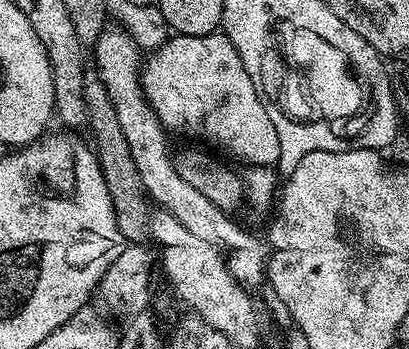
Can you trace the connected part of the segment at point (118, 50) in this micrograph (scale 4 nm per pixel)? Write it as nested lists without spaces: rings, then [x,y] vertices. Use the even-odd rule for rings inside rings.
[[[122,30],[105,31],[96,42],[97,64],[101,80],[109,92],[109,98],[115,106],[121,128],[127,144],[133,155],[133,160],[139,170],[149,198],[160,206],[166,213],[170,213],[189,232],[204,240],[212,246],[221,249],[226,257],[229,271],[244,285],[253,287],[259,285],[267,276],[267,265],[271,248],[269,244],[253,234],[249,234],[234,220],[229,218],[222,207],[207,200],[198,189],[192,188],[187,180],[179,176],[175,169],[171,150],[167,148],[167,132],[154,114],[145,98],[141,86],[141,53],[138,43]],[[253,285],[253,286],[252,286]]]

